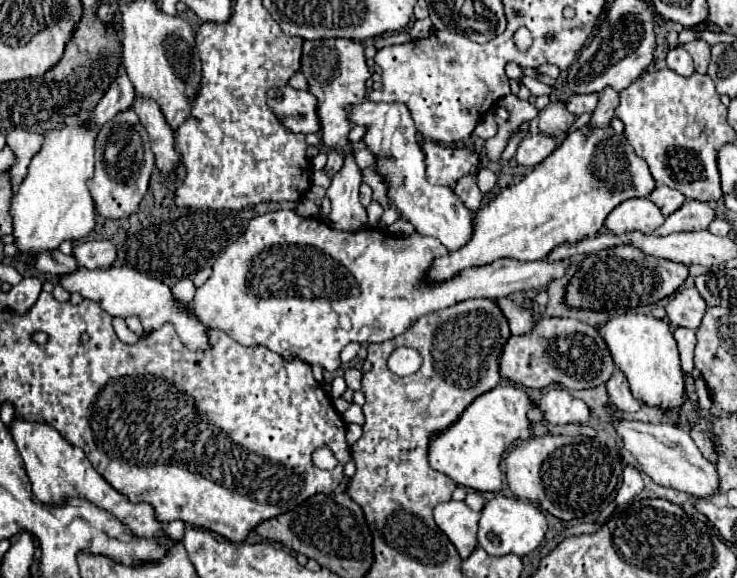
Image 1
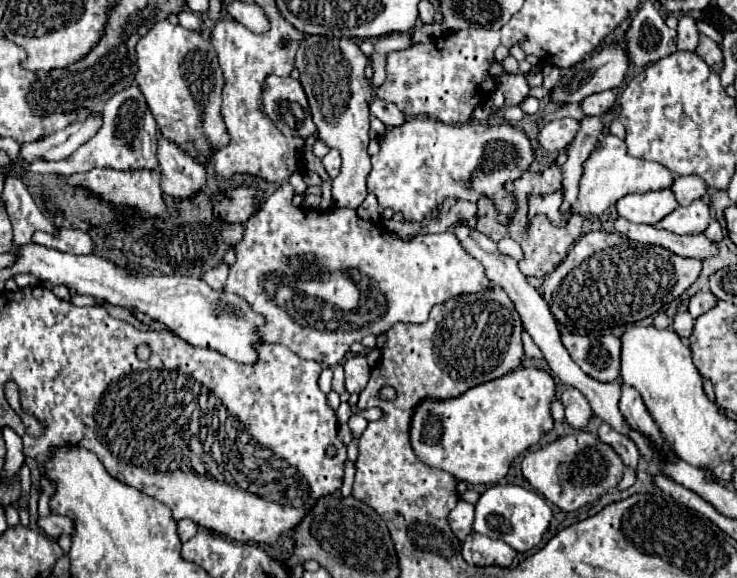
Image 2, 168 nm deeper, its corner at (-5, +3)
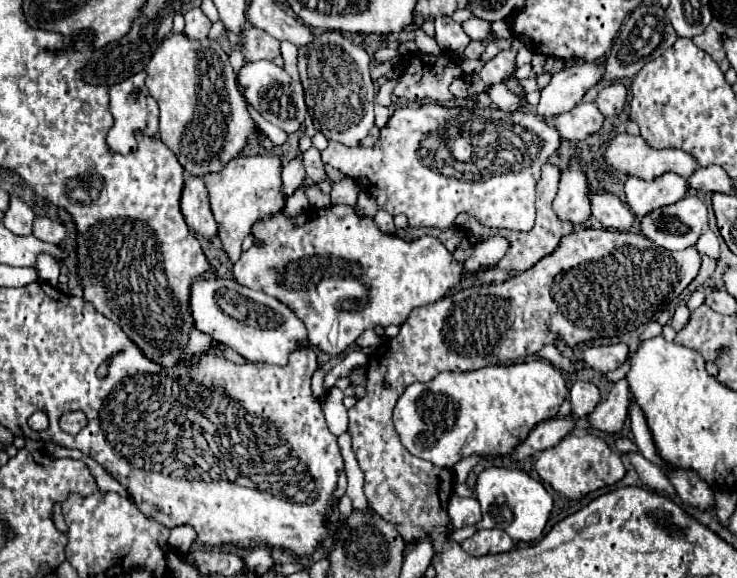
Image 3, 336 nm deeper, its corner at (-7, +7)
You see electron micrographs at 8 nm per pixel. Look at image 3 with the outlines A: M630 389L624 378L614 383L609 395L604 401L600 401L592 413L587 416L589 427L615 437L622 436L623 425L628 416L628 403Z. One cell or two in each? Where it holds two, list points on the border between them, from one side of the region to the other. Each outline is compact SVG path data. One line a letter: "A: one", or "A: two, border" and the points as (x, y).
A: one

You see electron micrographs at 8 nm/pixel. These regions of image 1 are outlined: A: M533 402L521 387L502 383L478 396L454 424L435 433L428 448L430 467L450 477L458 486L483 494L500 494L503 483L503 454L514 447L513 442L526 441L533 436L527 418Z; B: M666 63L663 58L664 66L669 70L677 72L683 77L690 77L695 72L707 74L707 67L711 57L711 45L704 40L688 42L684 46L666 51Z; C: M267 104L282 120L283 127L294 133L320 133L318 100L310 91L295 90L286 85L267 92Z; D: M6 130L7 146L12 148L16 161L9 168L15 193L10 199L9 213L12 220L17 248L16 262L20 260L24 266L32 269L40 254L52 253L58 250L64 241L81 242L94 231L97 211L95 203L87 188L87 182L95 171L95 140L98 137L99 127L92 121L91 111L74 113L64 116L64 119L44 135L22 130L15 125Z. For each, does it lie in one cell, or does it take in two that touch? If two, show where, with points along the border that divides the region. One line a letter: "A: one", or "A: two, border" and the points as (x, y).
A: one
B: two, border (683, 46), (692, 58), (695, 71)
C: one
D: two, border (44, 135), (39, 149), (27, 165), (25, 175), (14, 188)

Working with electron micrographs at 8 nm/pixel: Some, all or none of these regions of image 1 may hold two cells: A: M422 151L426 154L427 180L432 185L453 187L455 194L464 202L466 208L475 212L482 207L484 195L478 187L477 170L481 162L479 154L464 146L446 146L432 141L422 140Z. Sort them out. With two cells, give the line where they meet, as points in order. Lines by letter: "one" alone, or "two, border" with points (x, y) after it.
A: two, border (476, 173), (464, 173), (457, 180), (454, 187)

